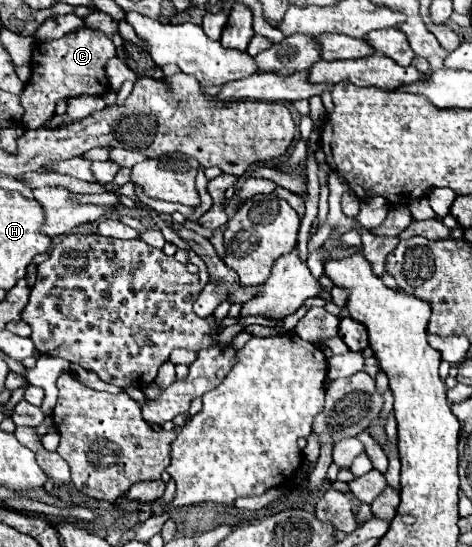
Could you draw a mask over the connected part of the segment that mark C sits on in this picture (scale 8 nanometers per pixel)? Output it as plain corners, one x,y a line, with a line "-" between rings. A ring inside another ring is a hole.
79,28
69,32
59,40
39,42
35,40
31,68
33,76
21,94
21,106
25,108
23,126
41,128
53,114
59,100
69,100
77,96
103,96
109,90
109,80
105,74
105,64
117,56
115,44
101,30

